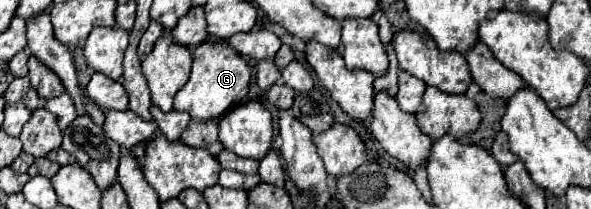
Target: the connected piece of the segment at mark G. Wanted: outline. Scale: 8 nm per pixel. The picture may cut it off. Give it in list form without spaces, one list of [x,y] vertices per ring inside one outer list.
[[[227,41],[197,45],[193,49],[191,77],[175,95],[173,107],[177,111],[163,113],[159,107],[151,107],[151,115],[157,121],[159,129],[165,133],[165,137],[169,141],[177,141],[179,135],[185,131],[189,119],[195,119],[195,121],[217,119],[227,109],[239,105],[249,91],[249,81],[251,81],[251,67],[247,65],[247,61],[233,47],[227,45]]]

